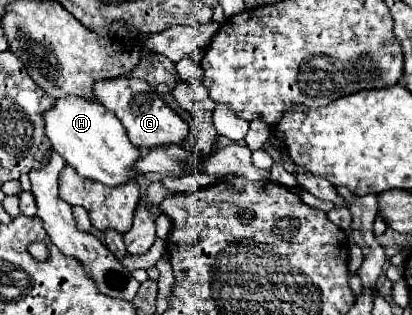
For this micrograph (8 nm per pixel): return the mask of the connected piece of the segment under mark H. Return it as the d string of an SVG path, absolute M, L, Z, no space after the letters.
M77 96L55 100L55 108L45 112L45 134L65 164L75 168L83 178L97 180L105 186L121 186L141 176L135 168L135 162L141 158L141 150L129 142L121 120L97 100L89 102Z

